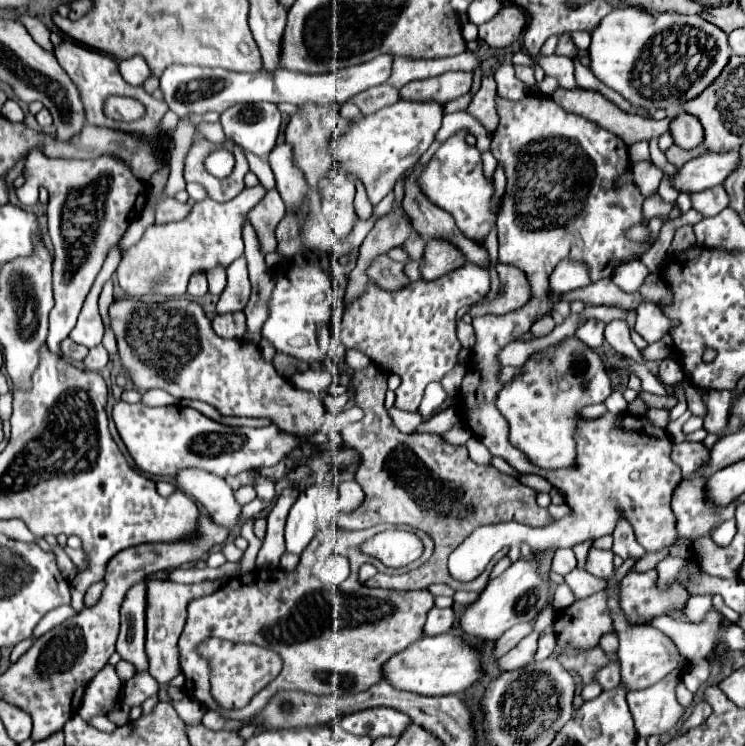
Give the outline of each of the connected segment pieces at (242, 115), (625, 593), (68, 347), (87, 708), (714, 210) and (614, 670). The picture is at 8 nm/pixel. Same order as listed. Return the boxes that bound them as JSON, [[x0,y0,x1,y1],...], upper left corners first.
[[221,102,281,160],[619,570,689,624],[63,338,89,362],[79,664,123,724],[689,186,727,218],[593,652,621,690]]

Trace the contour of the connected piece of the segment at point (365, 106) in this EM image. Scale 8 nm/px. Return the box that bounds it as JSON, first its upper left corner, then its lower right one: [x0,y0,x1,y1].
[351,84,399,116]

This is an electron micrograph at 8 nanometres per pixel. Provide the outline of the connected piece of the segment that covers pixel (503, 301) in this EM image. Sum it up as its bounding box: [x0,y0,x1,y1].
[469,264,533,318]

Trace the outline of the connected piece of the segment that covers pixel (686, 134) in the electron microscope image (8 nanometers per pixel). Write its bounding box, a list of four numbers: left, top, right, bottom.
[669,112,703,150]

